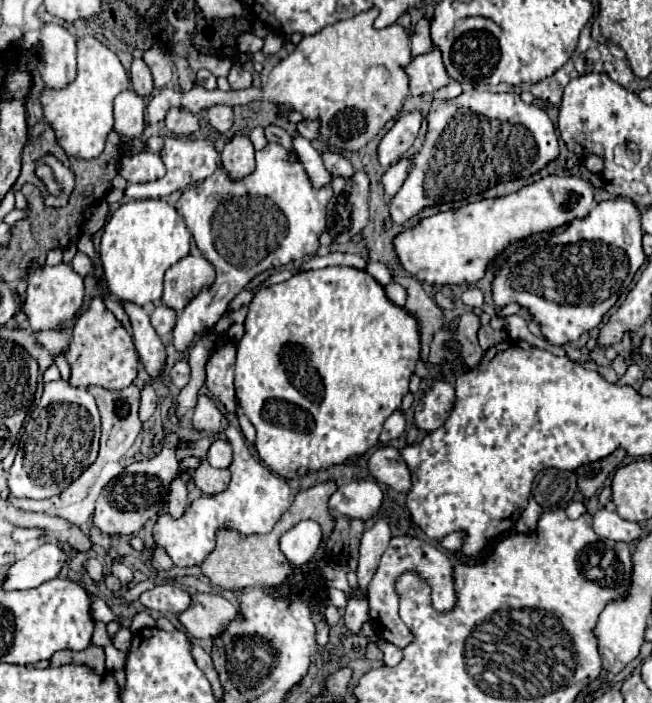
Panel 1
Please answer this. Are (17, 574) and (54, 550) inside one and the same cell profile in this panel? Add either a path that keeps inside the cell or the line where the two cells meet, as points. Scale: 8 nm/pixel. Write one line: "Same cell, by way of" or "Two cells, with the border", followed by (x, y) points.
Same cell, by way of (41, 571)

